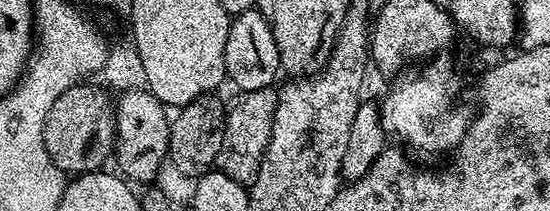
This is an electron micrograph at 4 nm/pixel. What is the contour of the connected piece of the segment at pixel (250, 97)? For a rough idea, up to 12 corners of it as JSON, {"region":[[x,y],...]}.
{"region":[[273,86],[244,91],[226,113],[214,167],[252,185],[274,128]]}

